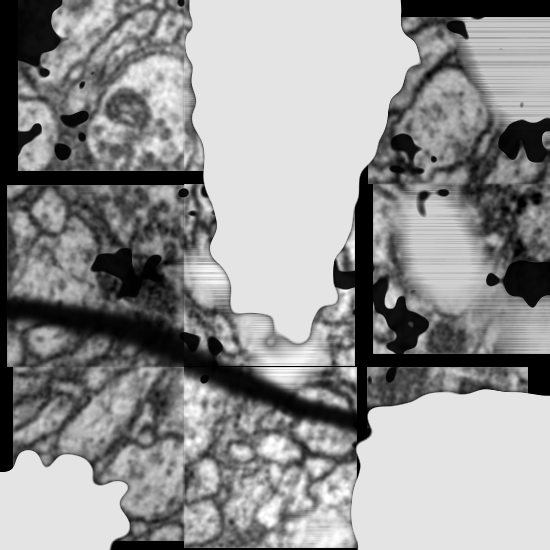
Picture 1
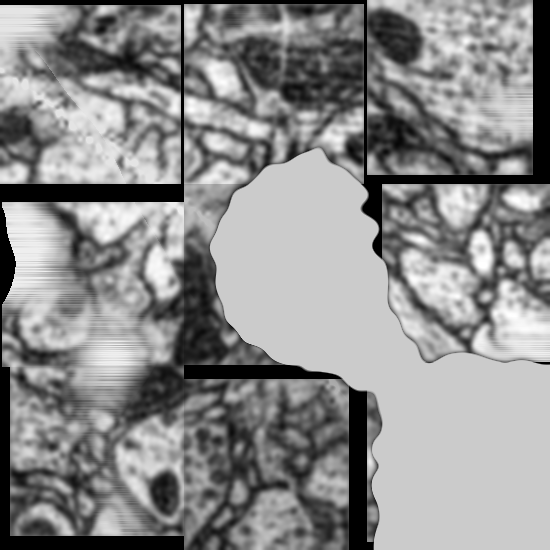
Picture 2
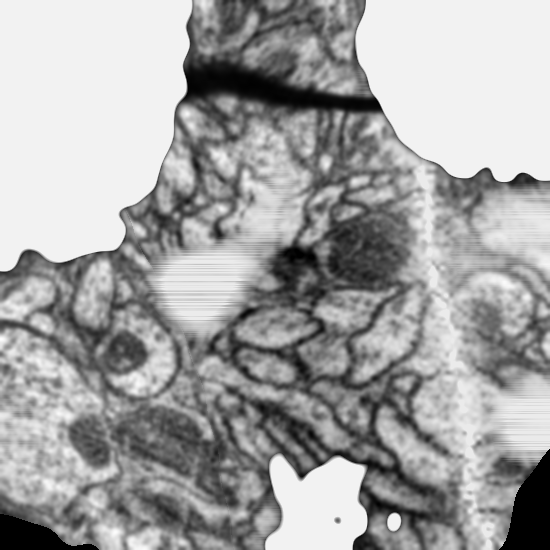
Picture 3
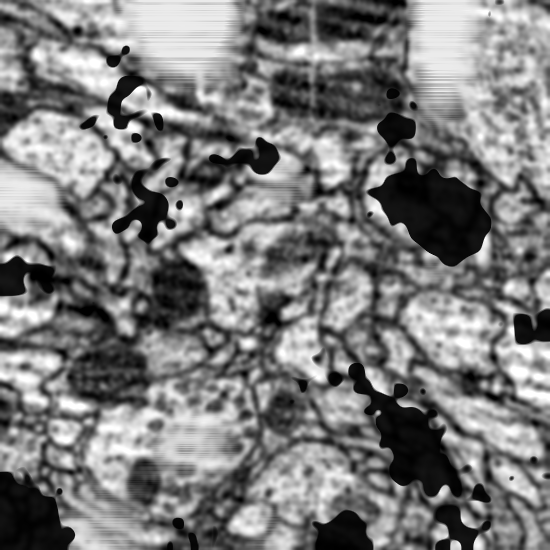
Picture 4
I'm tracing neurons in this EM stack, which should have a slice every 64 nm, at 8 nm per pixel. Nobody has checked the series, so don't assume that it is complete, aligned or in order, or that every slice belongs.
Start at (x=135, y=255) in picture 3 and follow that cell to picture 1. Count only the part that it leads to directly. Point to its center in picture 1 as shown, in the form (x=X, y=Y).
(x=148, y=485)

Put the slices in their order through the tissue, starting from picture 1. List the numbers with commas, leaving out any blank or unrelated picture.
1, 4, 2, 3

